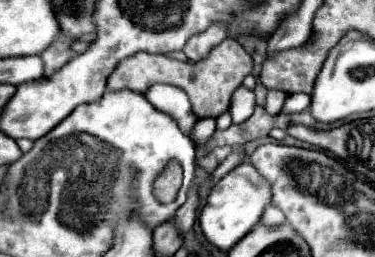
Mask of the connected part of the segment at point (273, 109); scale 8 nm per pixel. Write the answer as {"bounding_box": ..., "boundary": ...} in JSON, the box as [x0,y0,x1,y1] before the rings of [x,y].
{"bounding_box":[264,91,288,115],"boundary":[[[268,91],[266,105],[264,105],[264,107],[266,107],[266,111],[268,111],[270,115],[278,115],[286,97],[288,97],[288,95],[286,95],[284,91]]]}

